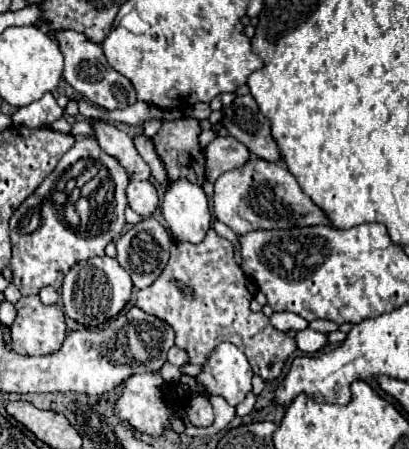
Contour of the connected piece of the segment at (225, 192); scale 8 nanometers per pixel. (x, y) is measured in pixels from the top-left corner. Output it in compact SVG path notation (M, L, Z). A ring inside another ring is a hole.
M249 157L243 167L225 171L215 181L213 215L231 227L237 235L255 229L289 229L309 225L329 225L325 213L301 191L297 179L283 163L271 163L259 157Z

